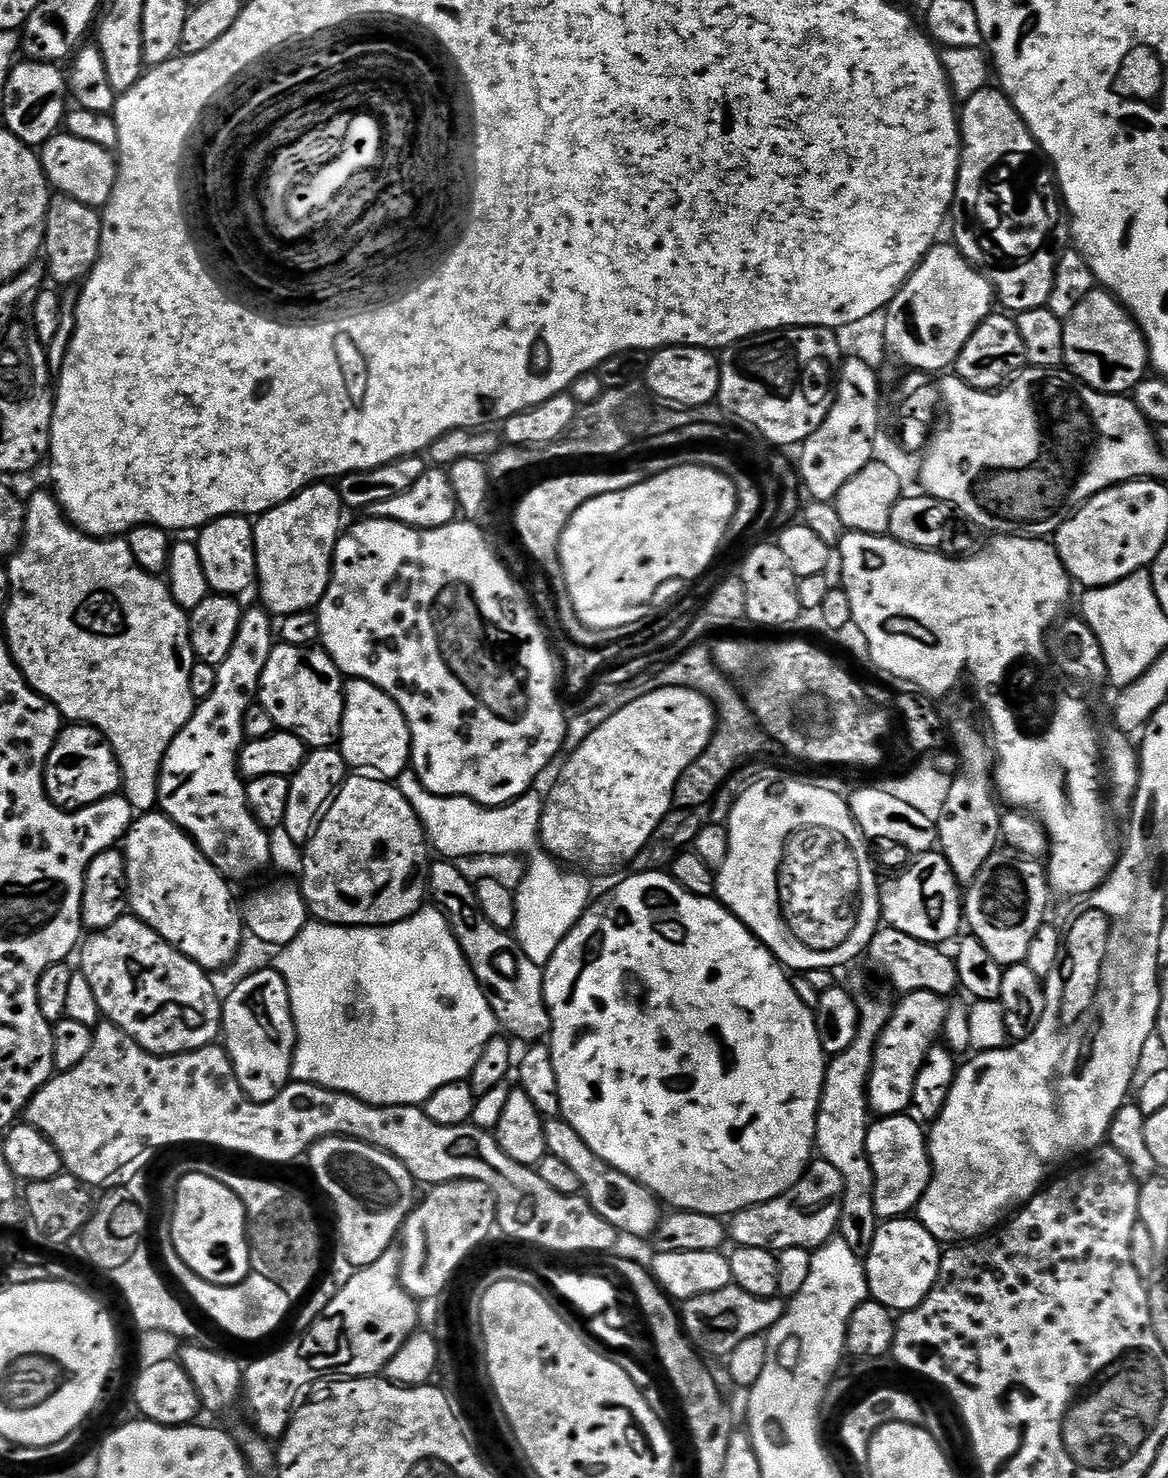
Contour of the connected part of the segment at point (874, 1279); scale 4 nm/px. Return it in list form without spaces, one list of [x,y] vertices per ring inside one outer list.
[[[916,1218],[884,1220],[877,1227],[868,1255],[863,1257],[868,1279],[868,1295],[893,1313],[903,1314],[917,1308],[930,1294],[940,1277],[942,1245]]]

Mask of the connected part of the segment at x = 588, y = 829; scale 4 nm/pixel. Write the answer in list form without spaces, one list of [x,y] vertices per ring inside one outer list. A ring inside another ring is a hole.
[[[692,688],[654,690],[654,694],[642,694],[642,698],[622,707],[577,749],[567,753],[568,761],[544,800],[539,839],[543,851],[573,869],[589,873],[608,872],[623,864],[625,867],[673,811],[672,795],[676,784],[684,778],[684,771],[706,750],[716,733],[717,723],[715,704]]]

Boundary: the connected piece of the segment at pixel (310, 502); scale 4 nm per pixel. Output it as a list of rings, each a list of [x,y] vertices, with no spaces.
[[[321,482],[303,488],[297,496],[291,496],[277,508],[272,508],[255,521],[256,529],[256,584],[260,588],[259,603],[273,617],[283,618],[299,612],[311,612],[326,594],[332,577],[332,556],[336,552],[336,541],[342,535],[340,515],[346,509],[340,503],[339,491],[331,483]]]

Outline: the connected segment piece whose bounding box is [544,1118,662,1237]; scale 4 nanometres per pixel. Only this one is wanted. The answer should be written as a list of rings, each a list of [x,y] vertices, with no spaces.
[[[548,1118],[544,1122],[544,1133],[546,1134],[546,1146],[548,1155],[554,1158],[562,1158],[578,1174],[578,1182],[582,1189],[582,1195],[588,1201],[588,1205],[597,1212],[602,1219],[610,1222],[610,1226],[616,1228],[617,1233],[629,1232],[632,1236],[651,1237],[656,1231],[662,1219],[662,1204],[657,1197],[653,1196],[648,1188],[643,1188],[634,1178],[622,1174],[614,1166],[610,1166],[562,1118]]]

